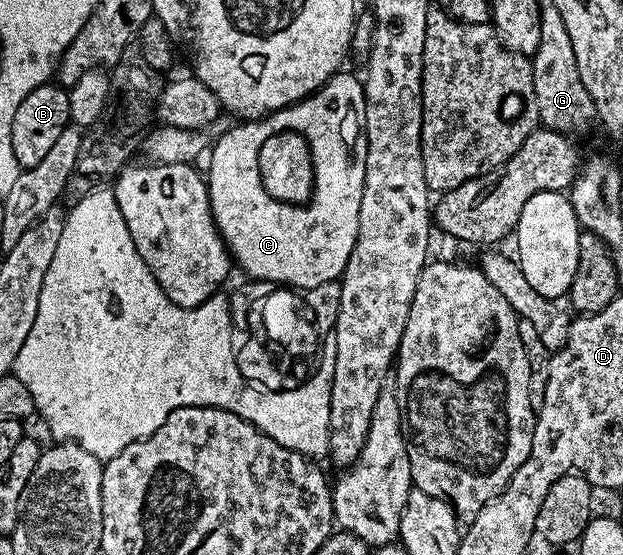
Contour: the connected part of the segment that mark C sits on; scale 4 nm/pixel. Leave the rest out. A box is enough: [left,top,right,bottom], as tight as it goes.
[206,70,366,290]

